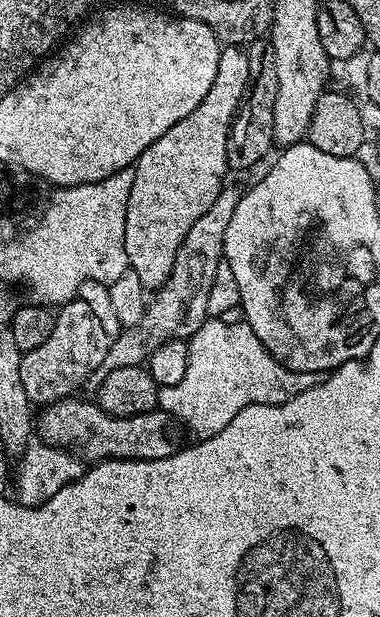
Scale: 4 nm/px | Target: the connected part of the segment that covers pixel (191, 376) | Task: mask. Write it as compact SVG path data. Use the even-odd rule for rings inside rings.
M206 318L195 330L195 334L189 337L189 357L187 358L187 370L175 386L161 388L157 394L157 403L160 411L168 412L174 416L178 424L189 428L194 432L194 437L204 438L214 436L239 410L243 410L252 404L282 404L295 394L303 394L303 390L311 390L311 386L322 384L325 381L324 372L296 372L287 366L283 366L274 358L259 342L259 338L251 330L251 326L244 322L228 324L225 318Z

